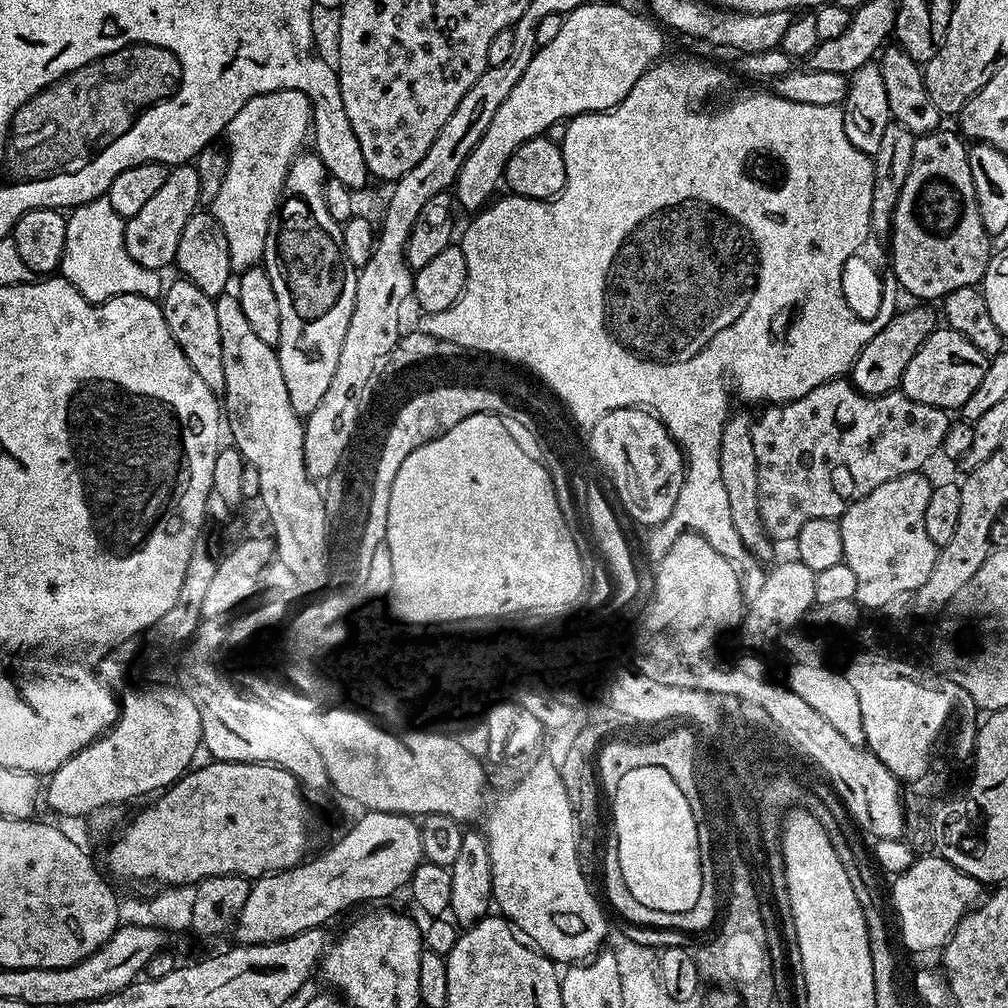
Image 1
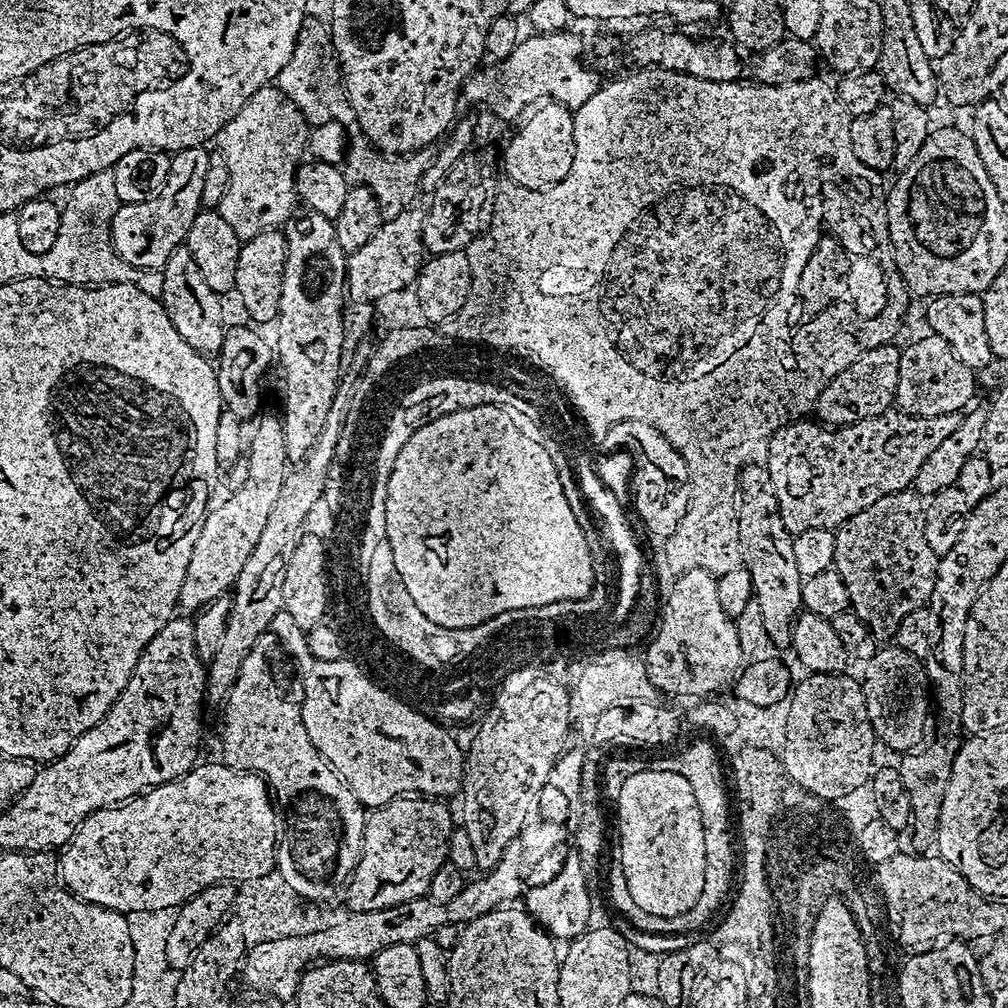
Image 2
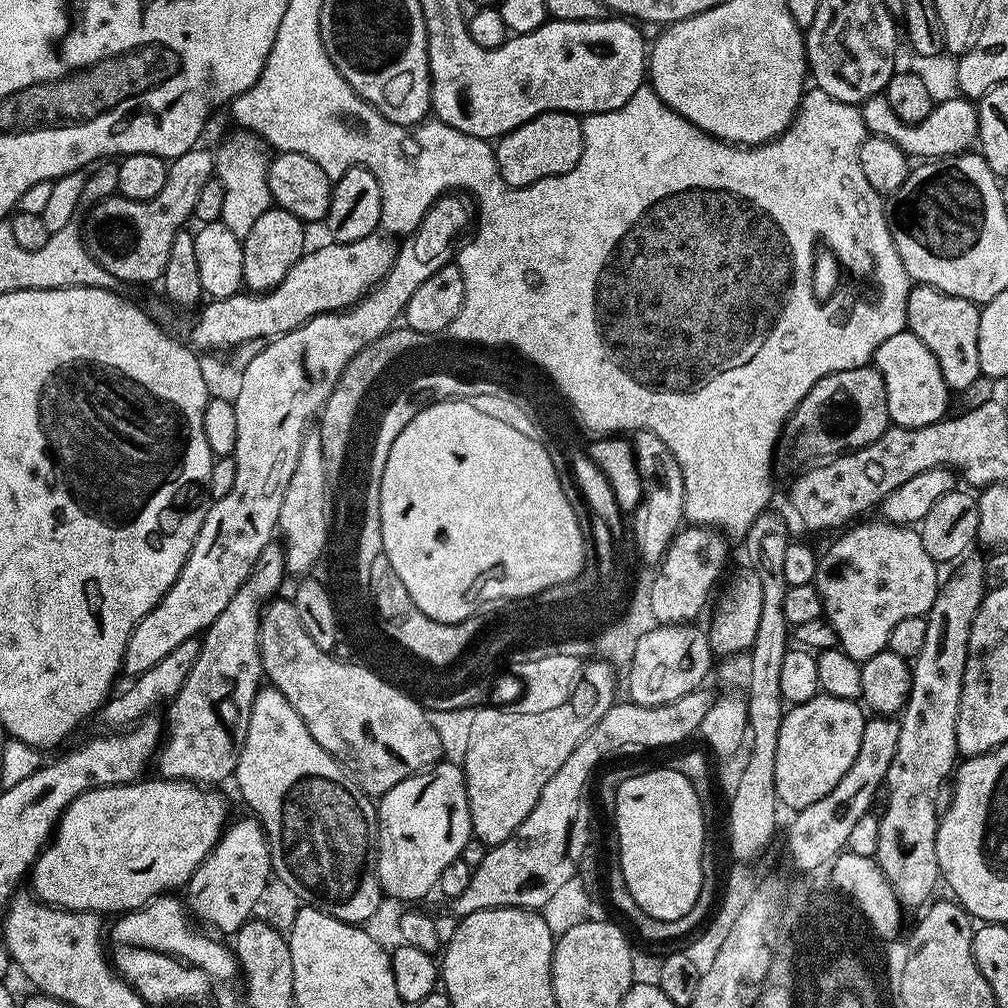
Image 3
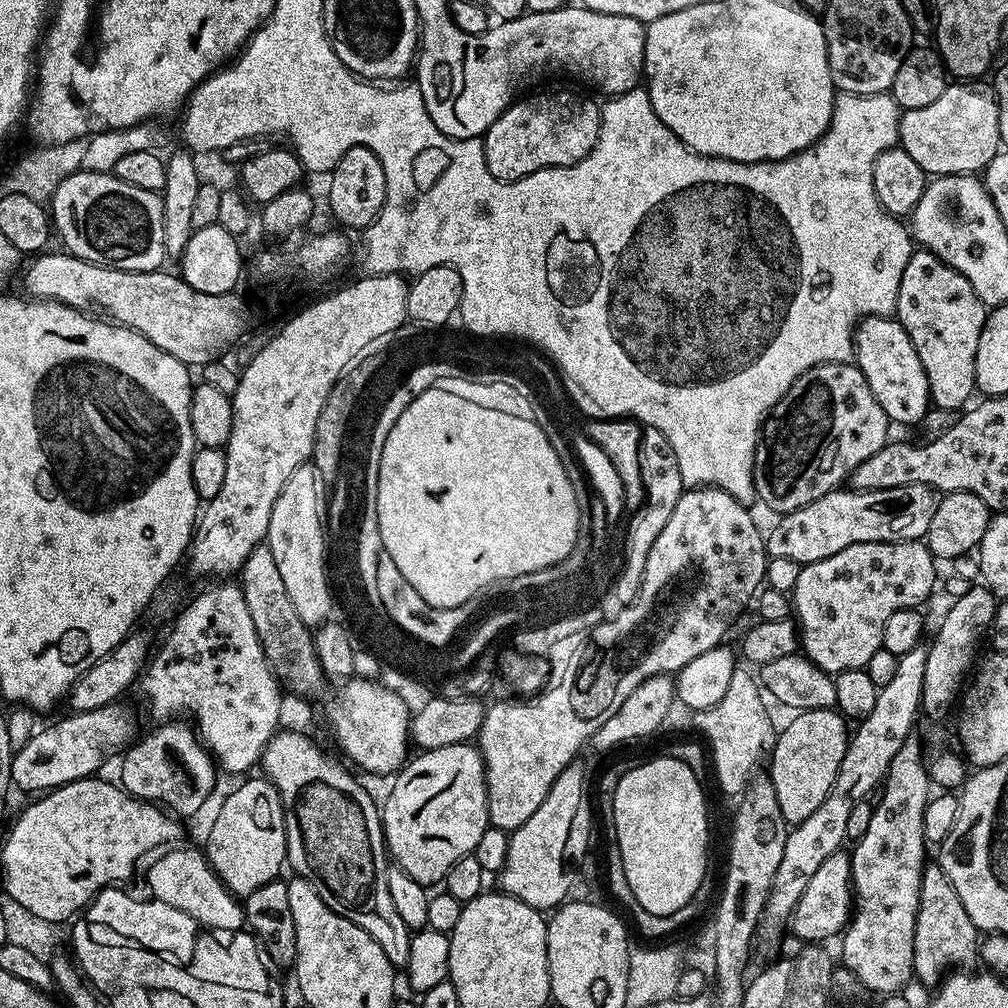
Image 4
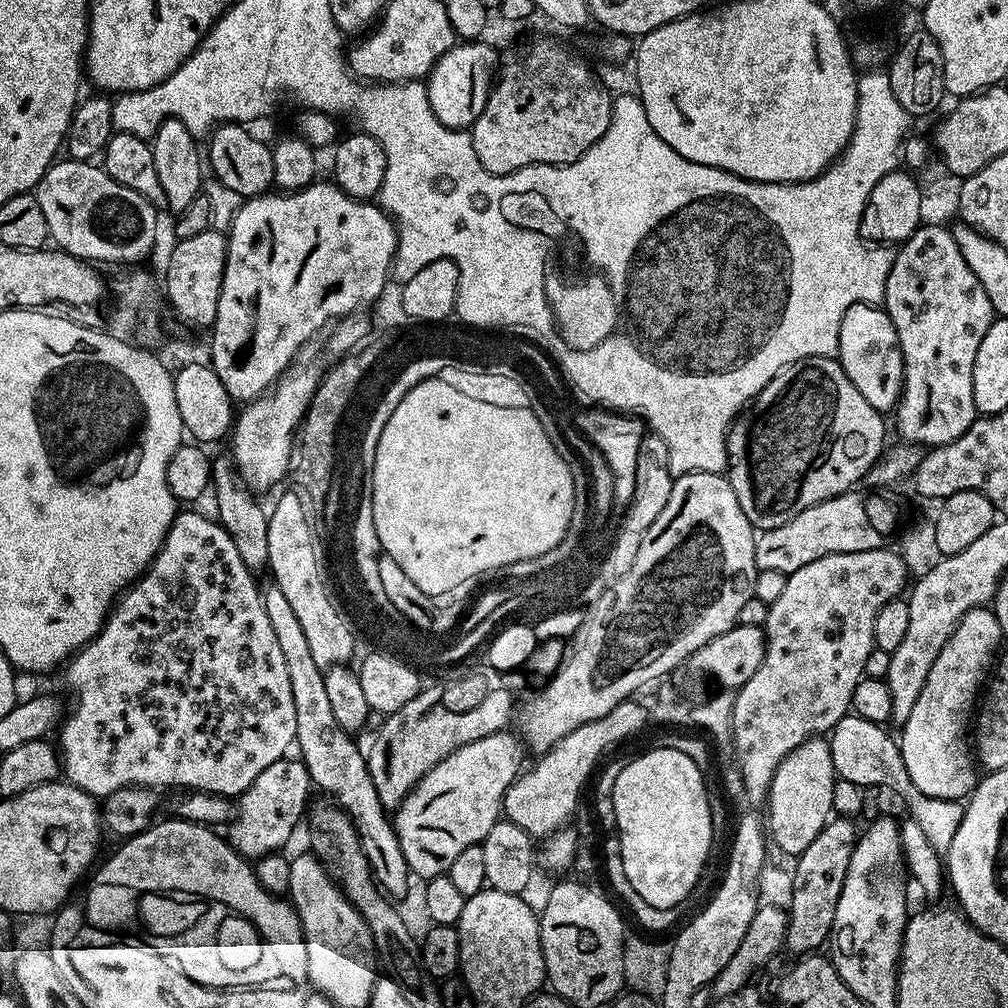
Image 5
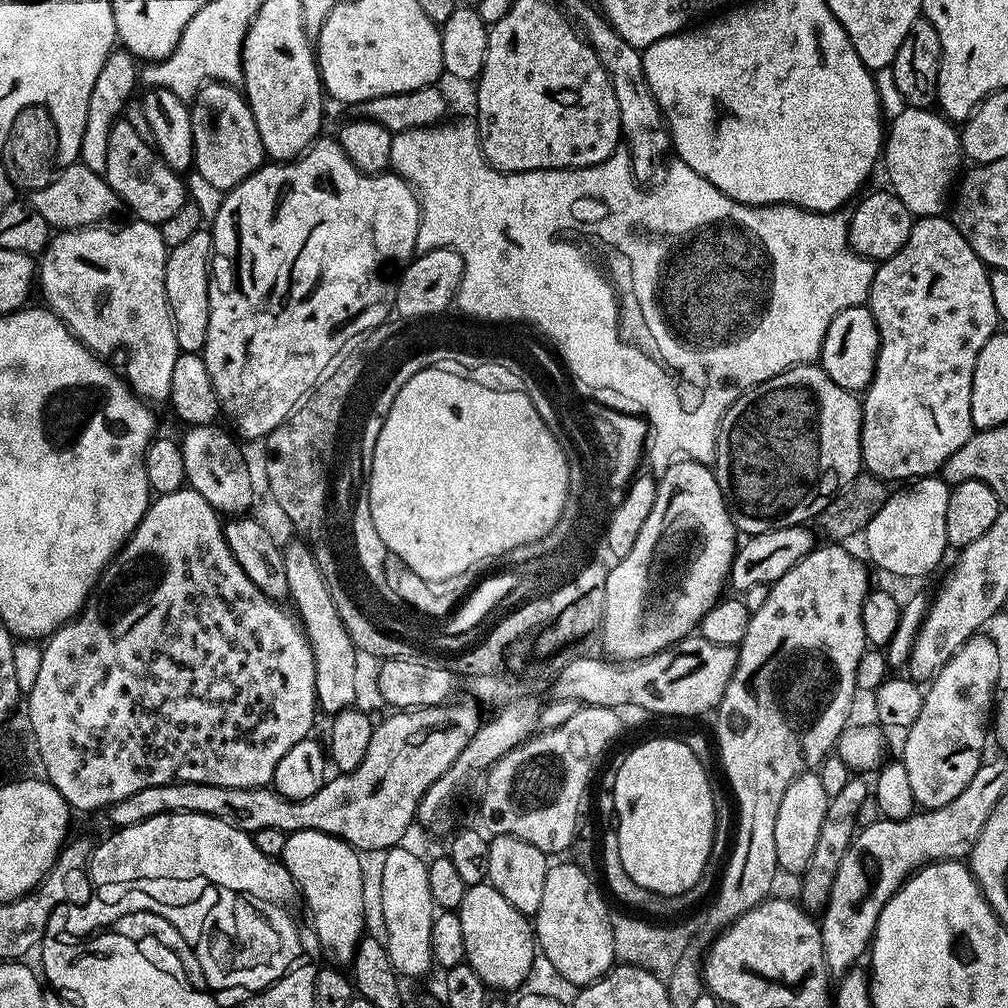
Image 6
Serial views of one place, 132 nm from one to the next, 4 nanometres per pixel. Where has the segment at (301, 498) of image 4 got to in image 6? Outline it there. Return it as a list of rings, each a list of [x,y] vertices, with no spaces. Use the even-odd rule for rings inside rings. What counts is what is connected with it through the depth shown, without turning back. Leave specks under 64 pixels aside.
[[[298,542],[302,544],[284,544],[282,551],[284,553],[284,565],[286,566],[286,586],[288,587],[288,596],[290,601],[292,600],[291,607],[294,609],[295,615],[298,617],[303,629],[304,635],[308,638],[308,645],[312,651],[312,657],[314,658],[314,686],[316,687],[316,702],[321,713],[328,712],[327,714],[335,714],[346,710],[347,708],[353,707],[357,703],[356,700],[356,644],[357,641],[354,636],[347,632],[347,623],[345,617],[342,615],[341,609],[338,607],[337,601],[330,594],[330,590],[327,589],[327,584],[324,581],[324,576],[319,570],[317,564],[317,557],[312,557],[310,549],[304,545],[304,542]]]

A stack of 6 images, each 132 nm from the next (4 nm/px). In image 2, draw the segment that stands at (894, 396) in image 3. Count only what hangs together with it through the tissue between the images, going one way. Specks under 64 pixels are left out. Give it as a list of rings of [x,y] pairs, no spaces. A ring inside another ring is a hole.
[[[931,334],[921,344],[911,345],[905,355],[898,382],[896,400],[911,412],[959,413],[979,392],[979,367],[966,359],[951,341],[939,334]]]

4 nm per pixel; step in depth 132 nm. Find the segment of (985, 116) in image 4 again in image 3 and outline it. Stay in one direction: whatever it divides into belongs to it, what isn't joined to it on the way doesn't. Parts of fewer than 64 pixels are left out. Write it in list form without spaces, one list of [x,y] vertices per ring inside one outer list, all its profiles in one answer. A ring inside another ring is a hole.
[[[959,94],[952,100],[937,103],[926,118],[917,124],[907,124],[890,110],[890,102],[882,95],[870,97],[859,105],[864,125],[873,136],[881,136],[894,142],[909,158],[934,160],[937,156],[956,156],[960,152],[969,151],[977,143],[980,127],[978,126],[977,105],[971,99]]]

